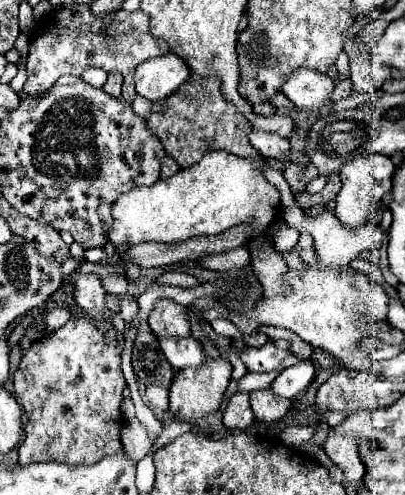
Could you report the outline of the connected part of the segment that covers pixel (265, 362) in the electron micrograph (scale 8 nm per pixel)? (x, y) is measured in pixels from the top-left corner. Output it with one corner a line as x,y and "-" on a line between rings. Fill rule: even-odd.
266,342
266,346
262,346
262,348
242,350
240,358
244,360
244,364
250,372
272,372
282,364
286,354
288,354
288,350
278,348
274,342

